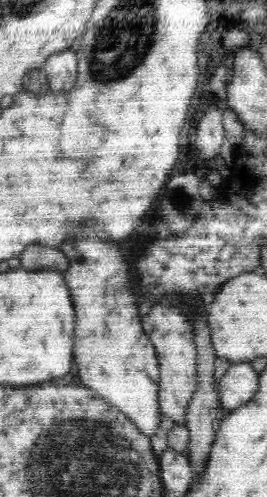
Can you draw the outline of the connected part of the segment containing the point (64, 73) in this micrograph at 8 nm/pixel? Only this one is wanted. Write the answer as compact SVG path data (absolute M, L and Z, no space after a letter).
M69 48L51 55L40 69L47 77L50 92L69 92L77 84L78 58Z

